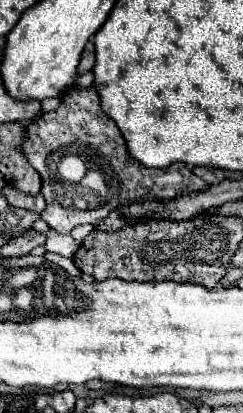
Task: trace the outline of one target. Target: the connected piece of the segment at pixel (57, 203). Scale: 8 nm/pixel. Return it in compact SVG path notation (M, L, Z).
M70 87L66 95L62 95L62 103L56 111L42 113L26 127L26 137L20 149L42 177L46 211L42 211L40 217L58 233L70 233L74 227L84 223L94 225L104 221L110 211L134 201L162 203L206 187L206 183L184 163L174 163L166 169L148 169L138 163L128 153L116 123L102 115L94 87Z

